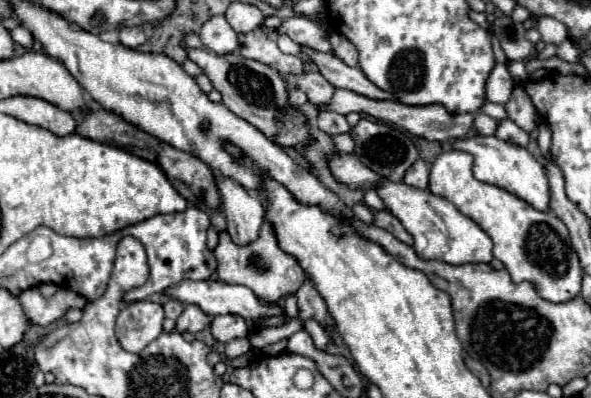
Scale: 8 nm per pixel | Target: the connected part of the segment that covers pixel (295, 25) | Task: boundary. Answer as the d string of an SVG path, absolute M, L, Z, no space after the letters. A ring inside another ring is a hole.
M291 16L281 22L281 26L277 28L277 34L287 34L293 42L313 48L317 52L331 52L327 32L319 26L319 22L311 18Z

